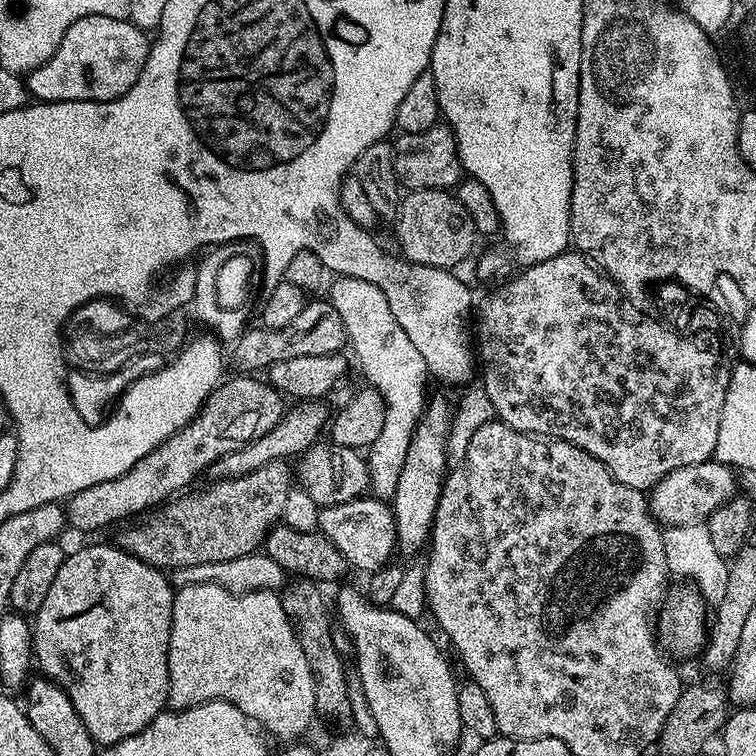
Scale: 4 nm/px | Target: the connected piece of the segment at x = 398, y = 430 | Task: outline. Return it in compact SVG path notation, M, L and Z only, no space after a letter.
M342 276L333 279L332 289L326 292L327 299L332 301L334 310L338 310L338 318L342 318L342 324L348 335L350 341L350 348L352 344L352 352L356 355L356 360L360 363L360 372L365 376L367 383L379 392L384 405L386 406L386 422L382 422L382 434L378 434L378 438L372 443L371 448L367 449L366 459L368 462L368 475L370 477L370 492L376 498L390 498L394 494L394 490L398 486L398 474L402 474L402 462L406 462L406 450L408 444L412 441L412 431L416 428L416 423L419 422L420 416L426 407L426 395L424 396L424 383L430 380L428 375L428 367L426 362L422 362L422 354L418 354L418 350L414 347L414 342L410 342L410 338L406 335L406 330L402 330L402 326L398 326L398 321L395 320L394 314L390 310L390 302L386 302L386 294L382 294L382 290L378 290L378 286L374 286L370 282L362 282L362 278L350 278L349 276Z

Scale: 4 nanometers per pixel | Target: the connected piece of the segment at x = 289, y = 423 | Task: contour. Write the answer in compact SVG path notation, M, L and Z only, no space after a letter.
M314 399L297 403L294 406L297 408L289 407L285 411L284 417L278 422L278 426L274 426L274 430L257 436L255 440L238 450L230 450L230 454L218 458L218 462L211 464L206 473L207 479L215 482L238 478L242 474L250 474L254 470L258 470L258 466L266 466L266 462L287 461L288 456L299 457L307 448L311 448L321 439L320 431L323 428L325 431L329 427L330 411L328 412L328 408L324 404L326 403Z

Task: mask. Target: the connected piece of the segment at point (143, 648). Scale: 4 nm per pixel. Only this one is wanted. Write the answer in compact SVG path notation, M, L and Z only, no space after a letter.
M115 543L92 544L89 548L80 548L76 553L65 555L62 562L62 570L54 577L54 583L50 585L50 591L46 594L46 602L34 613L31 621L32 630L32 655L37 669L48 679L53 680L59 688L64 688L74 702L74 710L86 722L86 730L90 730L90 738L97 745L107 746L117 744L150 726L159 712L165 711L168 704L168 643L170 642L170 622L172 621L172 598L174 587L161 569L150 566L138 558L134 558L128 552L123 552Z

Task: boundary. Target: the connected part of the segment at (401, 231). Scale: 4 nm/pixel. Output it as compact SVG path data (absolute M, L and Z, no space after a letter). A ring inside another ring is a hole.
M417 188L409 191L398 205L400 217L396 232L400 235L399 255L412 264L455 269L472 252L478 233L466 206L451 191L443 188Z

